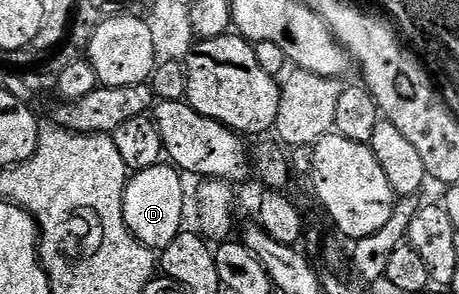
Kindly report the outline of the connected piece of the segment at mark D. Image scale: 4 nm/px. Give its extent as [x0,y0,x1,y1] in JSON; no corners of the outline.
[124,162,184,250]

